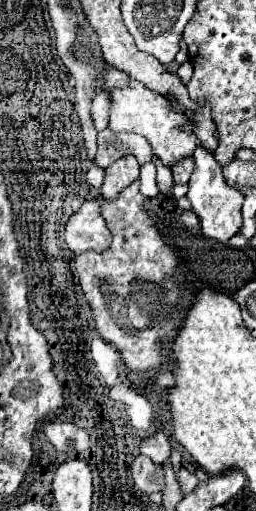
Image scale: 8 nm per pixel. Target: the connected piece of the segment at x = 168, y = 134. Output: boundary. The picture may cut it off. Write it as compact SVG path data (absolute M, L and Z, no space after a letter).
M112 67L104 75L104 87L112 95L112 111L110 111L112 131L116 133L128 131L144 135L154 149L154 157L158 157L166 167L178 165L184 157L192 157L198 145L198 139L192 133L192 125L184 125L184 115L176 113L176 109L172 109L172 103L166 97L152 93L150 89L140 85L140 81Z

